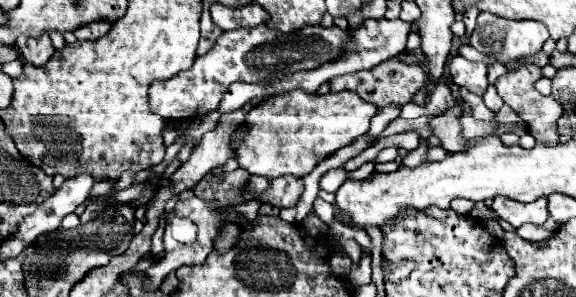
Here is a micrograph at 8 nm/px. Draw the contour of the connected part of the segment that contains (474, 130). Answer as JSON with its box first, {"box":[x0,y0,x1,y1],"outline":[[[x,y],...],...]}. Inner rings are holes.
{"box":[461,104,493,140],"outline":[[[465,104],[465,116],[461,118],[461,126],[463,126],[463,136],[465,136],[467,140],[493,132],[493,126],[491,126],[491,124],[485,124],[485,122],[479,122],[479,120],[471,118],[469,104]]]}

